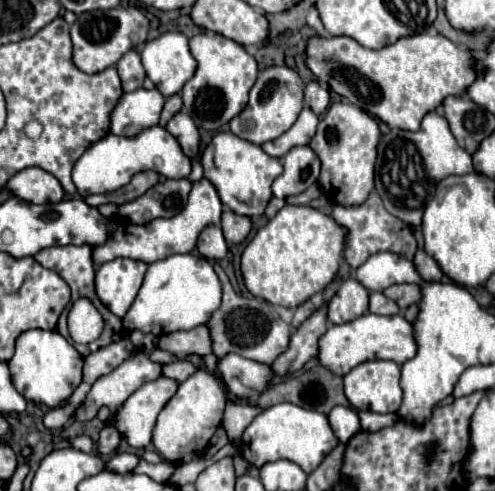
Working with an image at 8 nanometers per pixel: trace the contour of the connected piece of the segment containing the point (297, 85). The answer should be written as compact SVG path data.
M270 66L258 74L256 84L250 90L250 100L246 108L230 120L230 132L242 140L262 146L268 140L276 140L282 136L298 118L302 110L302 92L304 82L300 76L288 66Z

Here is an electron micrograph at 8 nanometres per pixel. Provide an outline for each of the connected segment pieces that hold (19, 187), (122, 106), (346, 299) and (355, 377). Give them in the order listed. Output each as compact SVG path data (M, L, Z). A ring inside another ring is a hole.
M24 168L16 176L12 176L6 184L6 188L32 204L48 204L48 202L60 202L64 196L62 184L46 170L42 168Z
M138 88L122 94L120 102L112 110L110 132L116 136L132 136L140 130L158 124L164 106L164 96L154 88Z
M346 278L338 292L328 302L328 320L336 322L350 322L360 314L368 312L368 296L370 292L356 280Z
M368 360L344 376L344 392L356 410L396 412L402 402L400 364L392 360Z

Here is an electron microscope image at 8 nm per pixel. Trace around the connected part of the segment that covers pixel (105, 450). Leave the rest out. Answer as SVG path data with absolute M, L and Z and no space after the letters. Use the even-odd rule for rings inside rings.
M106 426L100 432L100 438L96 442L96 454L108 456L108 454L112 454L118 448L118 444L120 444L120 434L112 426Z

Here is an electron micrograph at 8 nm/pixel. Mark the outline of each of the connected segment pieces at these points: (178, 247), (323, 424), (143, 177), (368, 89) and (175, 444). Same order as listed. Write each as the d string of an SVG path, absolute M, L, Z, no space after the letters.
M202 178L202 180L194 182L188 204L180 214L176 214L172 218L156 218L148 224L120 222L118 228L108 234L106 244L94 246L92 260L96 266L100 266L108 260L114 260L114 258L132 258L132 260L140 260L140 262L150 264L150 262L156 262L160 258L166 258L168 254L192 252L196 248L198 234L206 226L218 226L220 224L220 214L222 214L222 202L218 198L218 192L212 186L212 182Z
M284 402L260 412L244 430L238 448L240 454L256 468L260 468L264 462L286 458L290 462L296 462L306 474L310 474L336 444L338 438L334 436L326 414L320 414L316 410L304 410L300 406Z
M146 170L146 172L138 172L130 184L126 184L124 188L116 190L116 192L110 192L110 194L96 194L96 196L88 196L86 202L88 206L100 206L100 204L106 204L106 202L112 202L112 204L124 204L124 202L132 202L136 198L140 198L144 192L148 192L152 186L158 184L158 174L152 172L152 170Z
M420 32L420 34L398 38L394 44L388 44L380 50L364 48L350 36L330 36L330 38L312 36L306 42L304 58L306 58L306 66L310 68L310 72L316 76L320 84L326 84L336 94L348 98L350 104L380 118L390 128L402 128L402 130L418 130L420 118L428 110L434 110L436 106L440 106L442 100L450 94L462 96L476 78L474 58L470 56L470 52L458 48L446 36L430 34L430 32Z
M196 370L186 382L182 382L176 394L168 400L168 404L158 414L158 420L152 430L152 444L156 452L176 466L188 464L196 454L203 452L220 426L224 414L226 398L216 382L216 378L208 370Z

